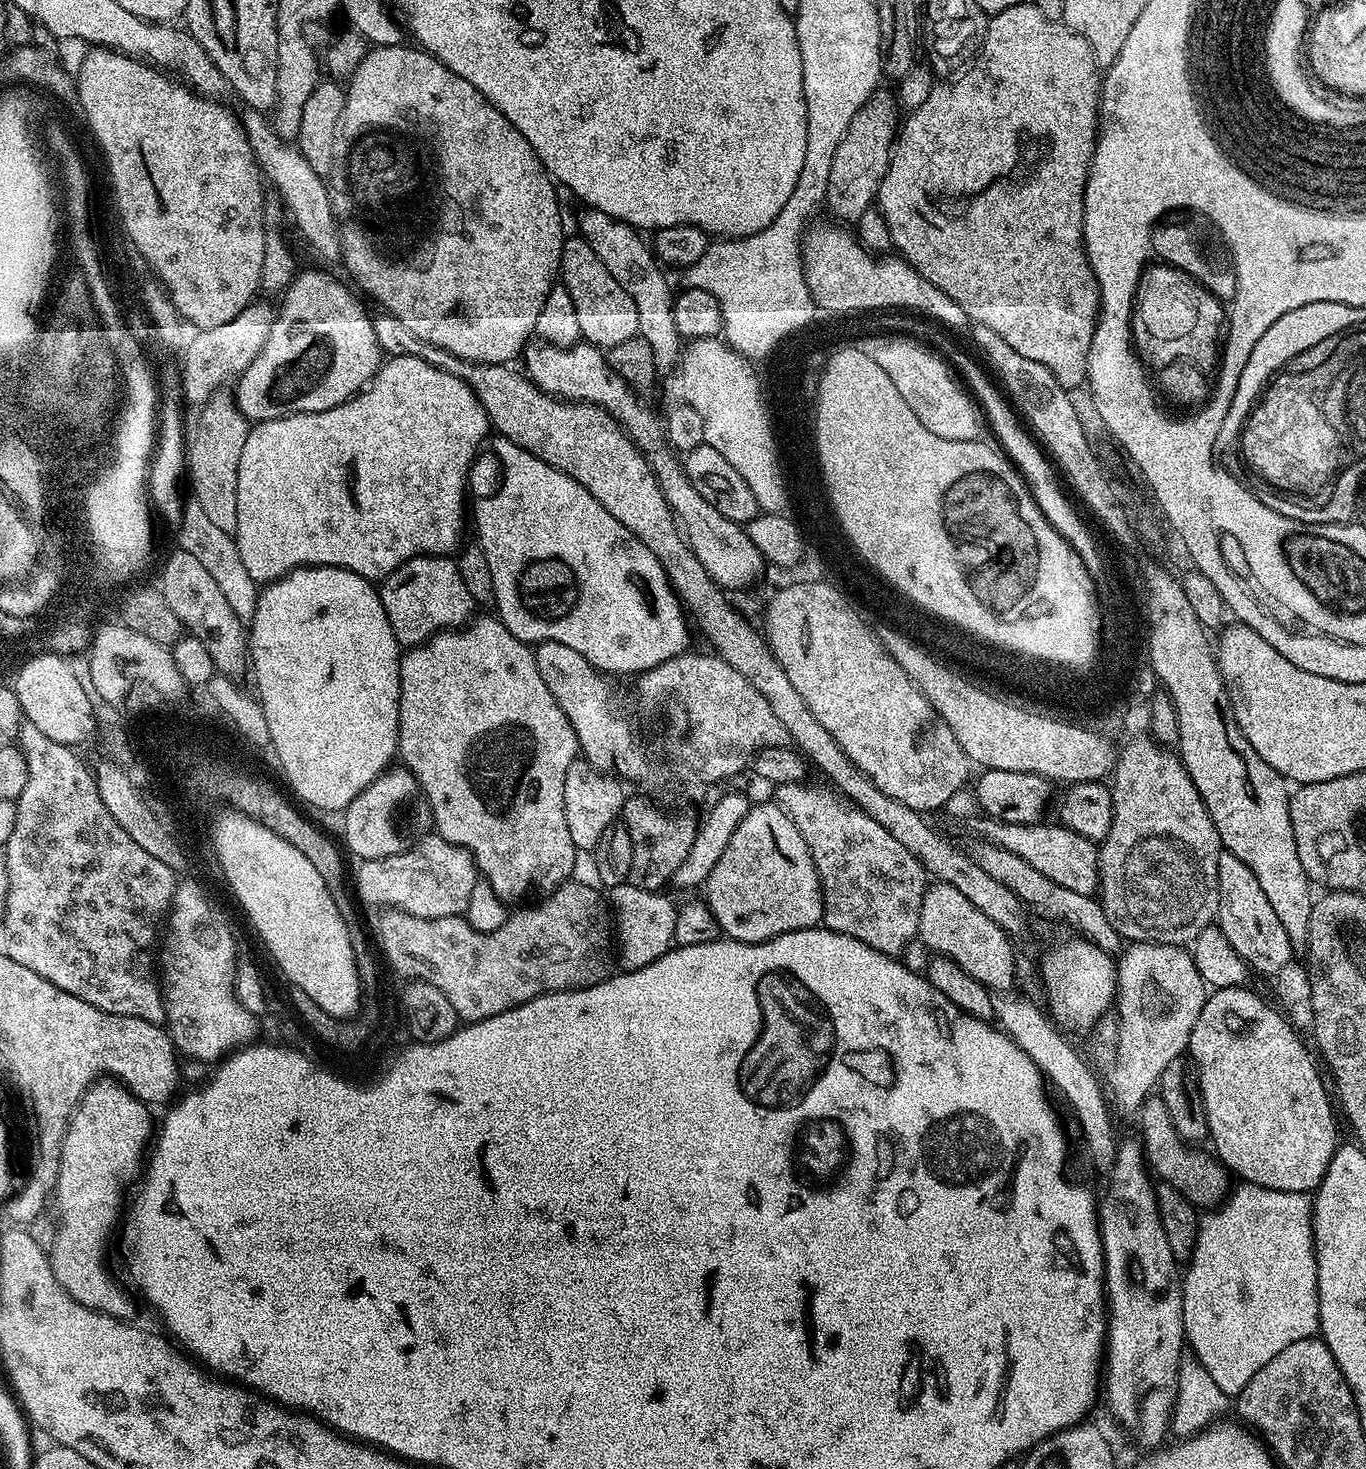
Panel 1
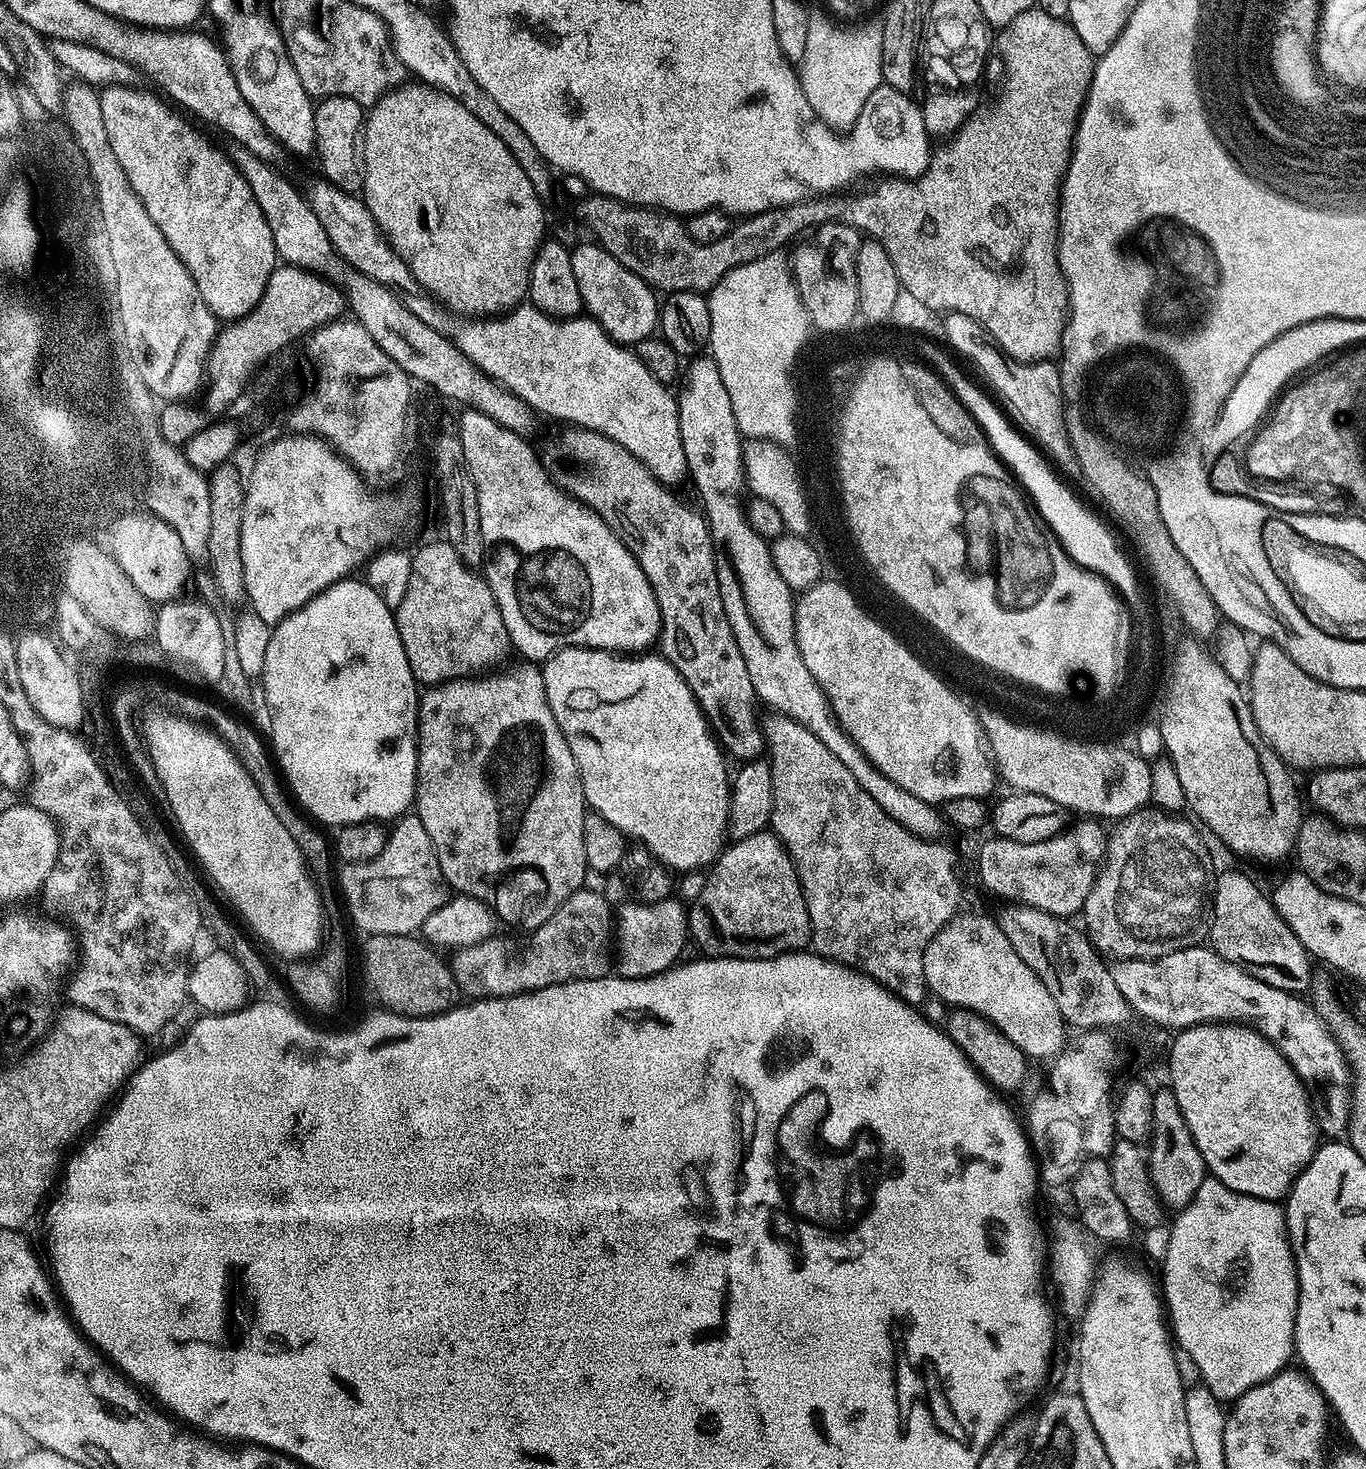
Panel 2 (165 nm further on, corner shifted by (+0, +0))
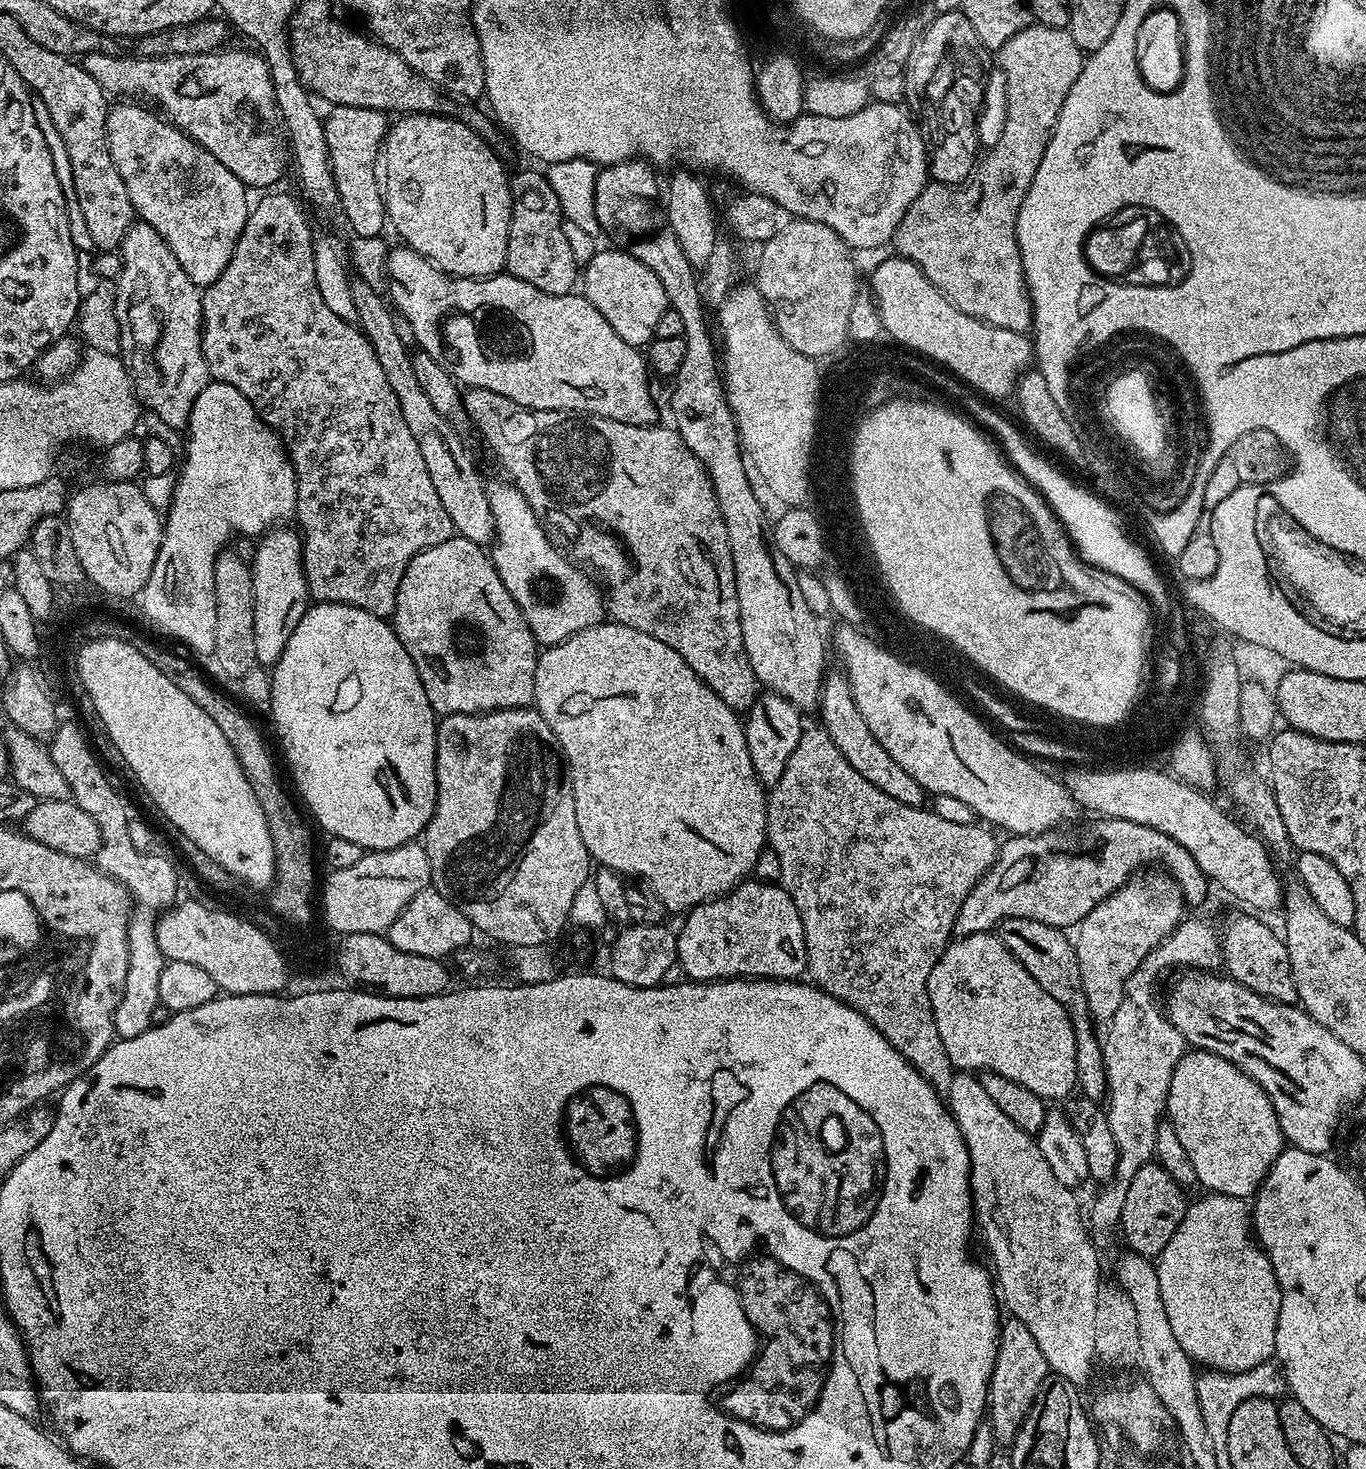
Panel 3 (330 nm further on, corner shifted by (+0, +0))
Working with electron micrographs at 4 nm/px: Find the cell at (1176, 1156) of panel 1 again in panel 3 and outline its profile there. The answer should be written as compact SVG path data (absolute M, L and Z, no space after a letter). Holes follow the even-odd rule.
M1010 918L998 925L1000 941L1014 954L1014 958L1031 974L1034 982L1068 1010L1074 1030L1076 1047L1076 1082L1086 1099L1103 1101L1106 1096L1106 1066L1101 1037L1096 1037L1094 1021L1088 1009L1086 990L1082 986L1082 970L1078 970L1075 943L1063 928L1046 926L1046 922L1034 922L1030 918Z

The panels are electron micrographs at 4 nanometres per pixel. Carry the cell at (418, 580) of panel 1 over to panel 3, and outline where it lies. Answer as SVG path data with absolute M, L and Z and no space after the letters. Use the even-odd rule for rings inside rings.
M454 534L446 542L438 542L438 546L430 546L426 550L422 550L409 562L406 566L406 574L402 574L402 582L398 582L396 605L392 611L390 623L396 631L396 637L402 642L402 646L406 646L406 654L410 654L414 666L422 678L422 686L426 690L426 698L430 702L430 706L441 717L450 714L495 712L498 708L526 708L533 703L534 670L538 655L538 645L534 634L528 629L528 623L518 610L514 598L510 598L498 570L492 564L491 555L481 545L470 542L465 536Z

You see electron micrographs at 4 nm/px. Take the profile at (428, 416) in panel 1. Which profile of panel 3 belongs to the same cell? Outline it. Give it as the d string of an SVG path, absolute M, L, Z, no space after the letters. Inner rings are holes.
M276 526L271 530L263 533L259 537L258 543L260 545L256 548L256 553L253 554L252 560L250 556L250 567L252 569L252 581L254 582L254 654L256 655L256 663L260 666L275 666L278 658L282 654L282 650L286 646L286 642L290 642L290 634L294 634L294 626L298 626L298 622L302 618L305 608L309 607L310 597L308 594L308 580L304 576L304 546L302 537L299 531L293 530L292 532L288 526Z

